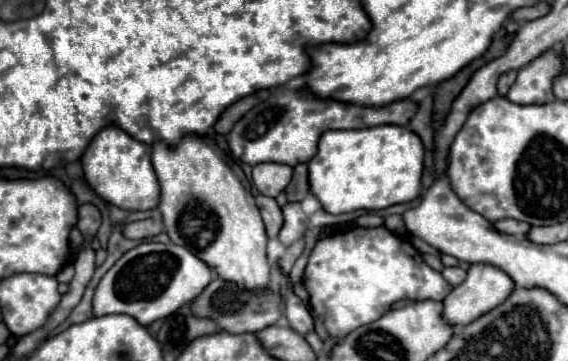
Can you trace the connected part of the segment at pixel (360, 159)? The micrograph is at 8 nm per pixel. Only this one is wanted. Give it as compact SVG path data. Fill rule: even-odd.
M381 124L363 130L329 130L319 138L319 150L309 166L311 194L329 214L345 214L355 210L383 210L393 204L411 202L419 196L423 176L423 144L407 126Z

